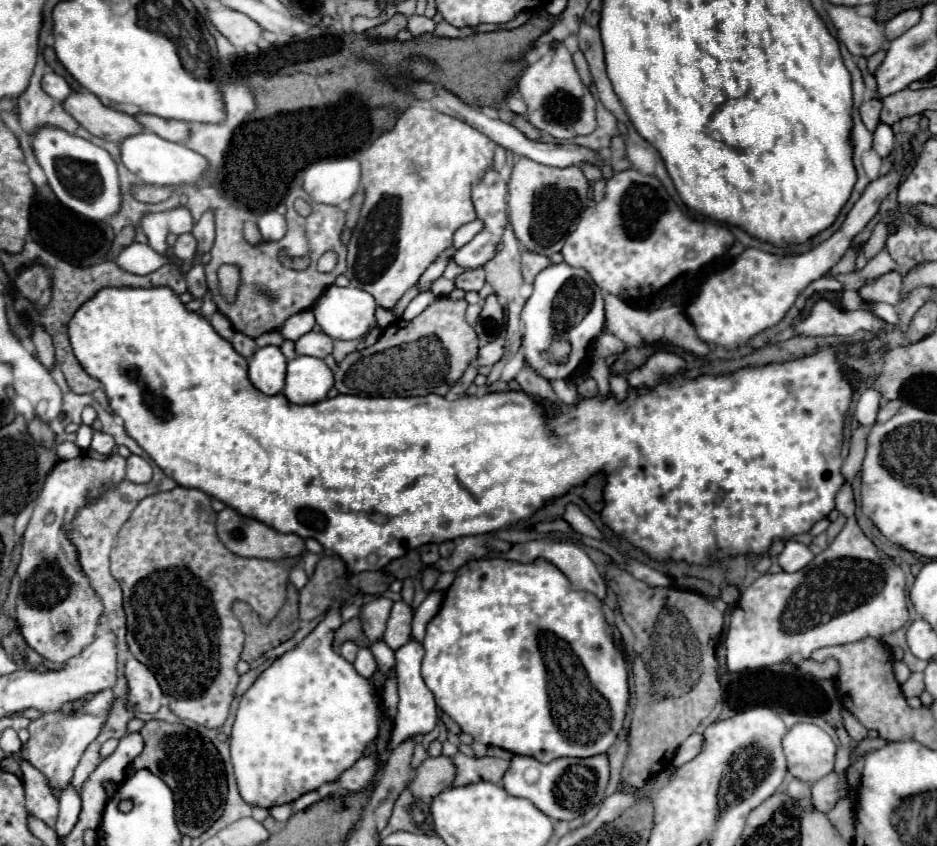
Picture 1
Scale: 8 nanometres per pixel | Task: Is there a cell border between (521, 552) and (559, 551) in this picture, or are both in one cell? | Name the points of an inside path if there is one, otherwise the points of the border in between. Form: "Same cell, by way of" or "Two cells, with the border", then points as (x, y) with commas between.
Same cell, by way of (541, 545)

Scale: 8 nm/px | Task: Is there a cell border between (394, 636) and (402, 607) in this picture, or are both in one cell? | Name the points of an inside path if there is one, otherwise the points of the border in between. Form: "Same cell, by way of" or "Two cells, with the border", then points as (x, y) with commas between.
Same cell, by way of (394, 628), (404, 616)

